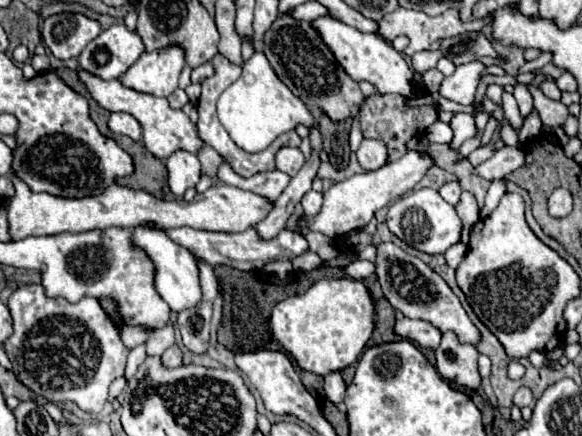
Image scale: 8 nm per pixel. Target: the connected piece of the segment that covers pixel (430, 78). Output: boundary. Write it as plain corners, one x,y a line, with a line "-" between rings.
431,68
431,70
427,70
427,72
423,74
423,82
425,82
425,86
427,86
429,92
435,92
435,90
439,88
441,80
443,80
443,74
441,74
437,68

